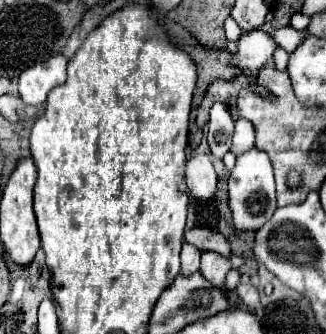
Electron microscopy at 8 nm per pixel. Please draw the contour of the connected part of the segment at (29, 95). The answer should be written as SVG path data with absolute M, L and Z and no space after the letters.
M54 55L42 63L36 63L24 73L20 73L18 89L26 105L42 105L48 93L66 81L66 63L64 55Z

